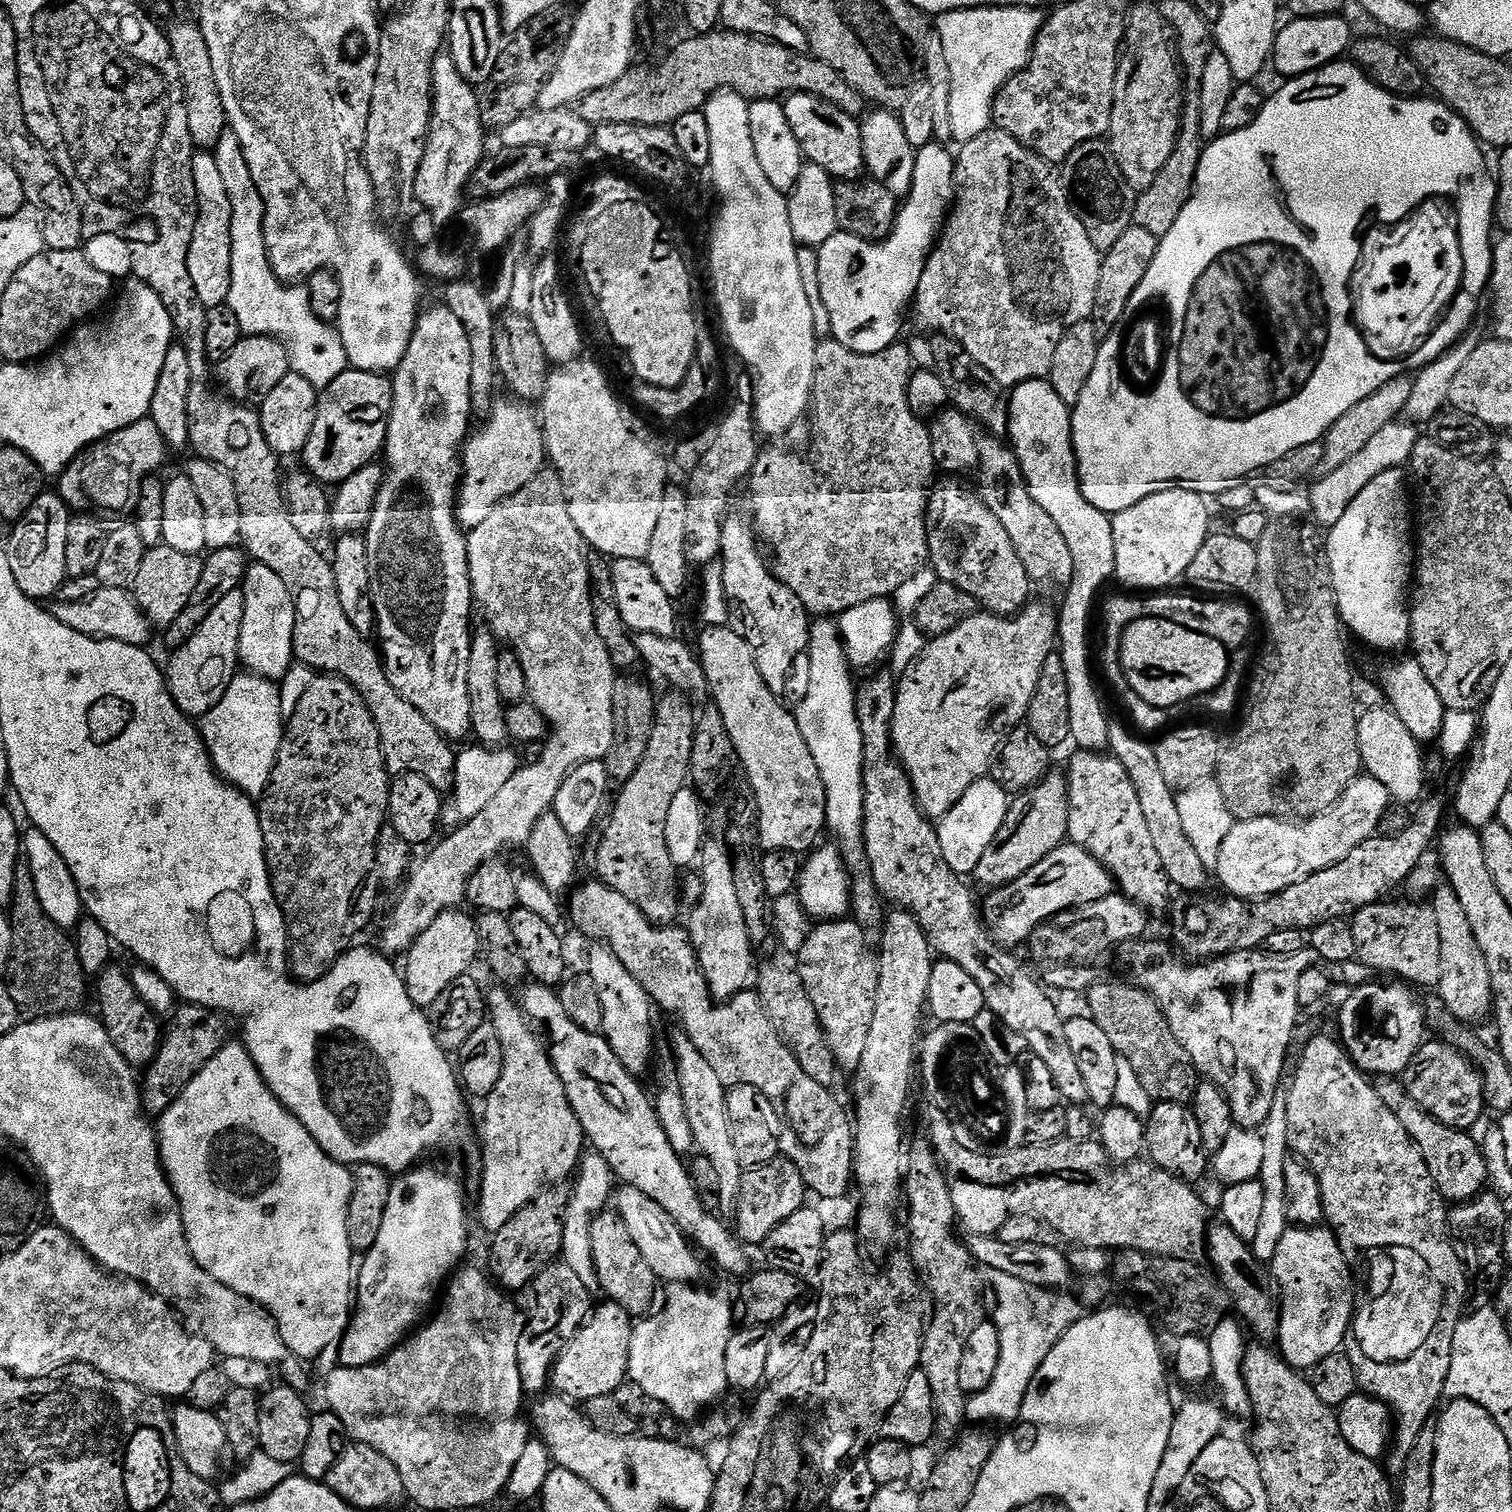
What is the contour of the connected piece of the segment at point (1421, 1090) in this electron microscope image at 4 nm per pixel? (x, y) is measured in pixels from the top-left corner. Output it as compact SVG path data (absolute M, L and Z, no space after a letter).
M1432 1038L1421 1044L1411 1066L1403 1073L1402 1083L1421 1110L1451 1128L1472 1130L1486 1113L1479 1069L1458 1049L1439 1039Z

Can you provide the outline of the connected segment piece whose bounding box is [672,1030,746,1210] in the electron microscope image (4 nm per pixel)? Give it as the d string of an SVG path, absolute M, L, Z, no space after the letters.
M676 1030L672 1036L672 1056L676 1059L674 1075L682 1090L682 1102L686 1102L686 1119L690 1122L690 1134L695 1151L710 1158L714 1171L718 1173L718 1190L720 1191L720 1208L735 1209L736 1196L740 1193L740 1179L744 1177L745 1168L738 1162L734 1151L734 1138L730 1138L730 1114L726 1110L728 1094L722 1078L710 1070L710 1062L698 1054L698 1046L690 1042L688 1033Z

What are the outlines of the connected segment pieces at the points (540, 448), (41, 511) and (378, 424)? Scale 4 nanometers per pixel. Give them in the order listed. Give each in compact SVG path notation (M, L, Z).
M497 399L491 406L487 417L489 420L477 432L473 431L464 442L462 479L458 485L458 512L465 521L479 520L489 508L520 490L545 467L544 429L537 413L535 416L528 409L531 407L509 399Z
M45 490L34 506L30 506L30 510L26 510L26 514L11 525L12 533L6 541L10 570L14 570L14 578L27 596L52 596L59 590L60 583L66 580L66 530L69 519L69 505L55 491Z
M359 370L341 373L319 393L314 430L302 453L303 467L325 485L339 485L381 455L391 413L392 381L387 375Z

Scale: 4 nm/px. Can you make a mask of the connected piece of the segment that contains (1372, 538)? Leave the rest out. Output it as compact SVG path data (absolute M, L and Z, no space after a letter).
M1392 466L1385 467L1384 472L1378 474L1376 478L1352 502L1348 509L1342 514L1342 518L1338 518L1338 522L1326 532L1326 547L1328 549L1328 565L1332 571L1332 585L1336 591L1336 609L1340 611L1341 621L1349 633L1352 632L1358 639L1369 644L1372 648L1378 648L1384 652L1386 650L1392 652L1395 648L1400 648L1409 643L1412 635L1412 627L1410 626L1410 596L1406 589L1409 587L1410 581L1414 576L1414 516L1408 513L1408 488L1404 485L1404 476L1398 469Z

